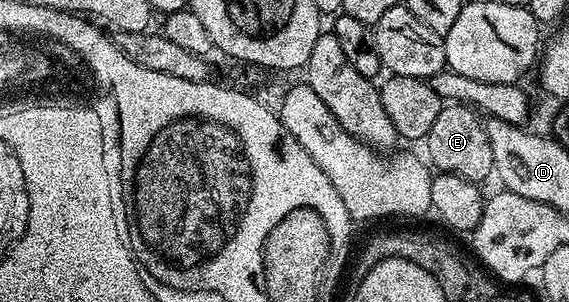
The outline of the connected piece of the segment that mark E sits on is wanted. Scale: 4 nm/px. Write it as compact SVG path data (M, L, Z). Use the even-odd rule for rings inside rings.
M450 102L442 106L441 112L423 143L424 146L429 146L428 162L434 168L437 166L438 172L458 175L478 185L484 184L483 181L488 175L494 174L491 141L485 132L482 116L474 108L464 103Z

